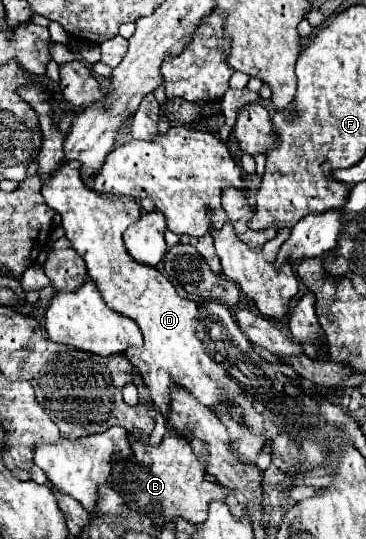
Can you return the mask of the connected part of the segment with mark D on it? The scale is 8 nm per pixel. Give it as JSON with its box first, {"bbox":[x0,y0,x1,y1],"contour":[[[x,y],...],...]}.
{"bbox":[17,86,345,474],"contour":[[[19,86],[17,94],[23,96],[23,100],[29,102],[39,116],[43,144],[37,154],[37,174],[43,182],[41,194],[45,202],[53,210],[59,210],[65,236],[85,260],[87,272],[105,304],[111,310],[135,320],[143,334],[143,346],[127,350],[125,356],[139,370],[139,376],[149,388],[155,410],[169,420],[169,390],[173,384],[181,386],[211,410],[219,404],[241,408],[239,424],[247,426],[255,436],[263,436],[263,444],[271,446],[271,462],[283,474],[303,474],[313,468],[325,468],[329,454],[337,452],[337,442],[345,438],[345,432],[329,424],[319,414],[319,406],[311,398],[307,402],[303,400],[303,406],[293,404],[293,398],[285,394],[283,384],[275,376],[275,364],[255,354],[253,344],[239,330],[239,324],[229,308],[217,302],[199,304],[181,298],[175,286],[157,268],[143,266],[127,254],[127,248],[123,246],[123,232],[139,220],[141,206],[129,198],[93,192],[81,180],[79,164],[65,162],[65,134],[51,118],[55,108],[51,94],[43,86]]]}

